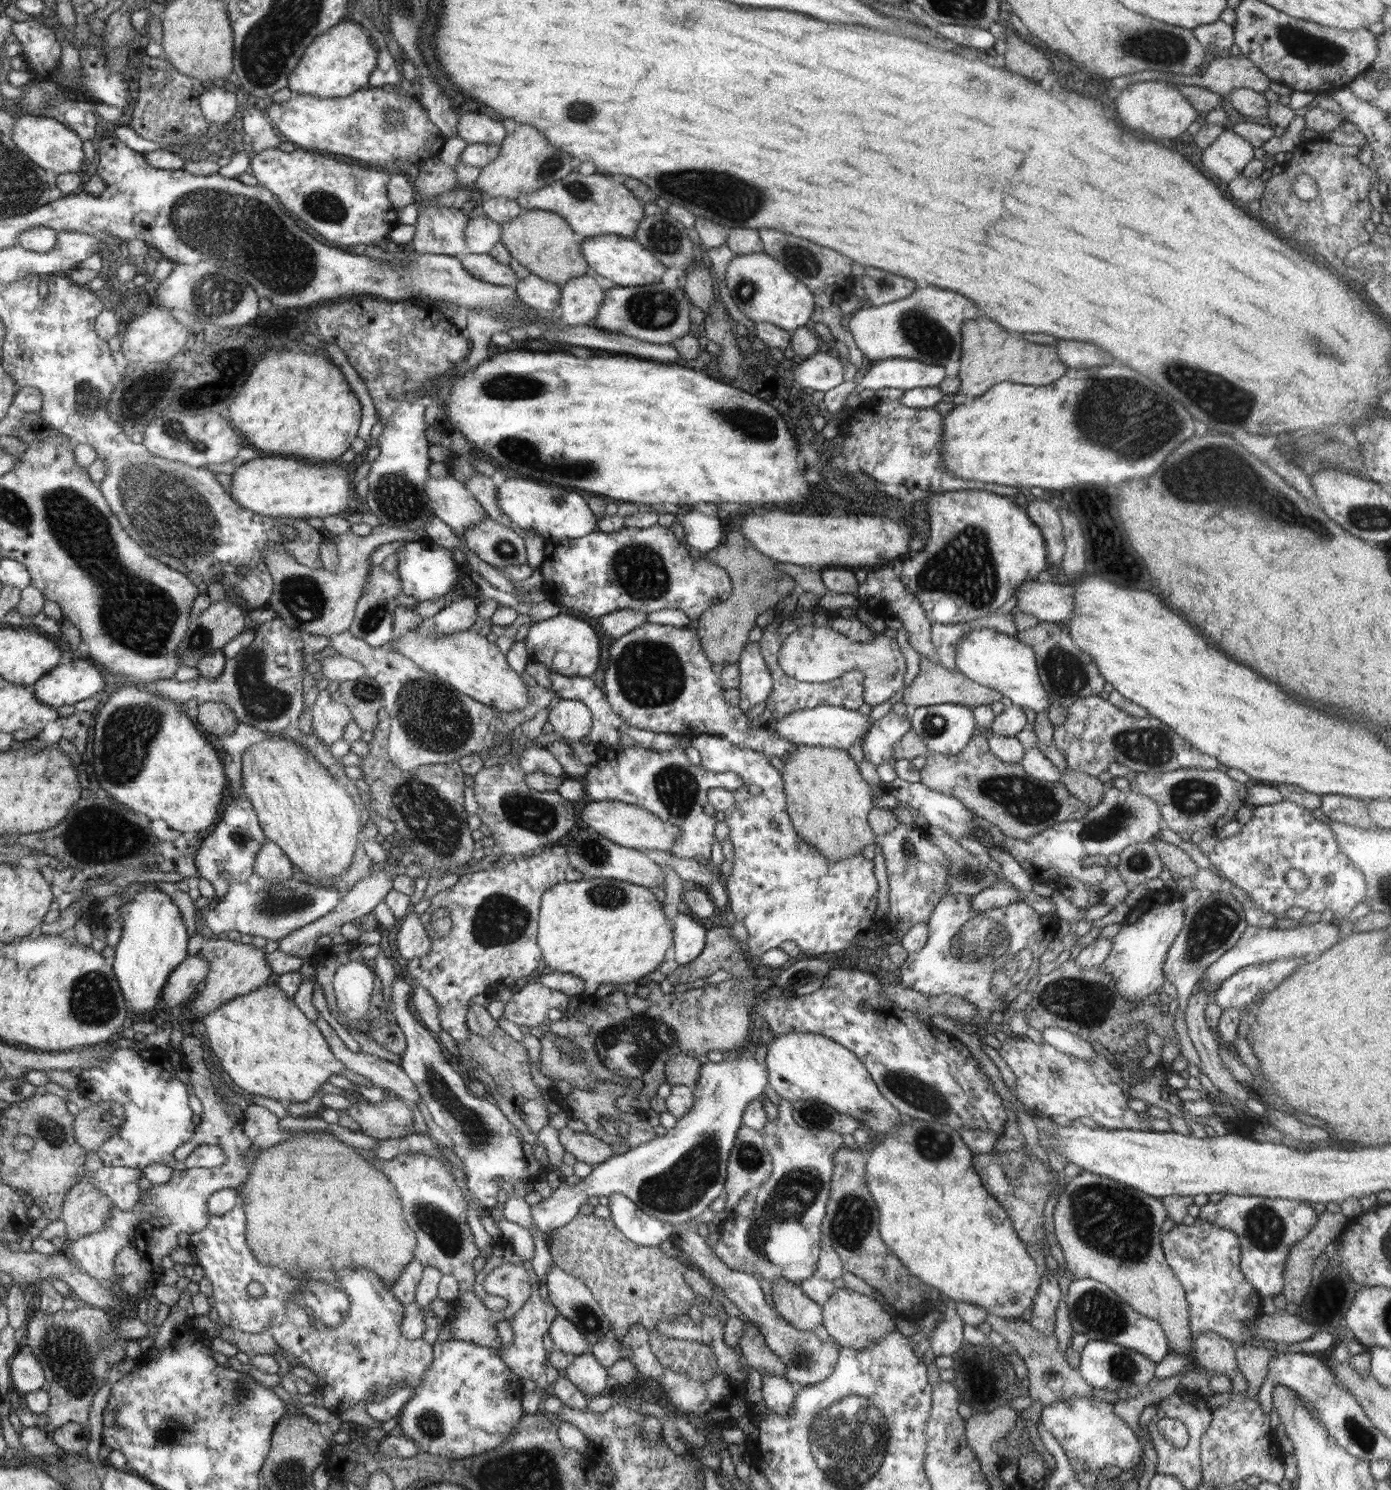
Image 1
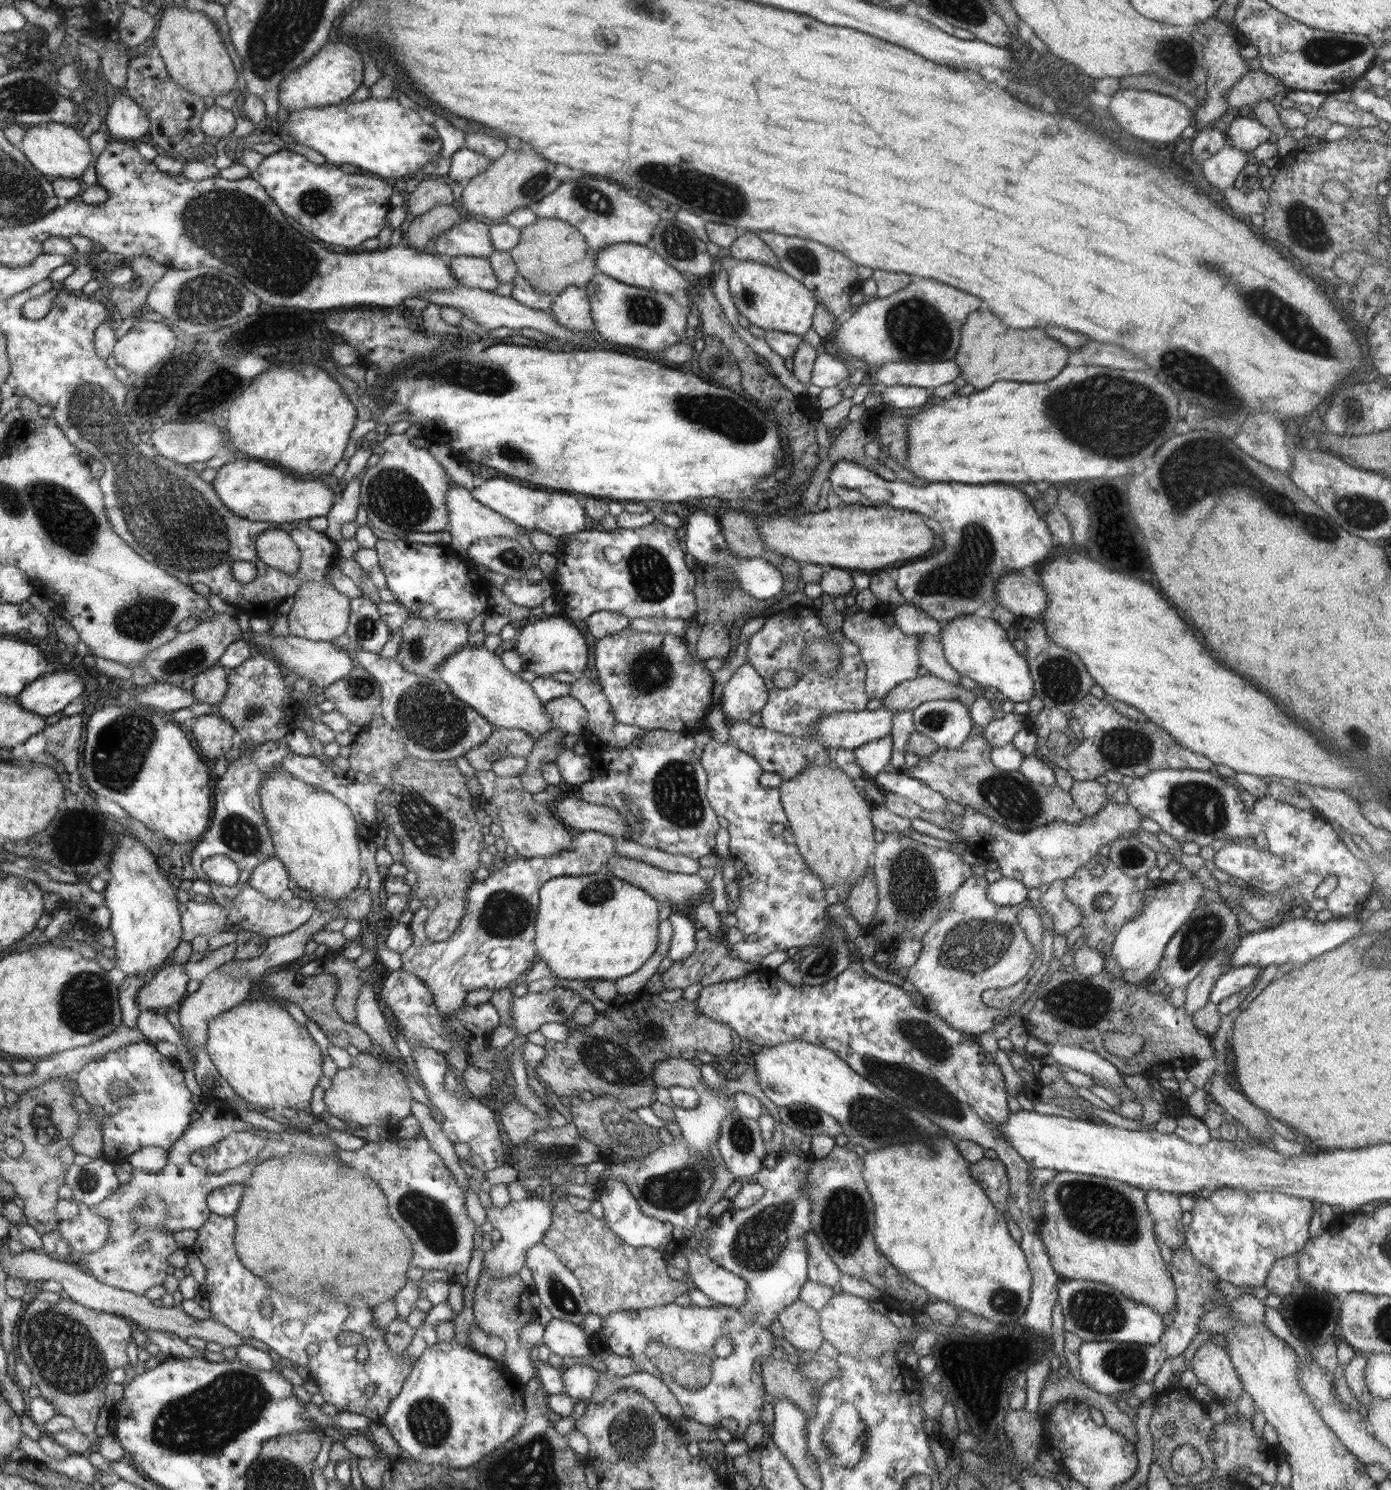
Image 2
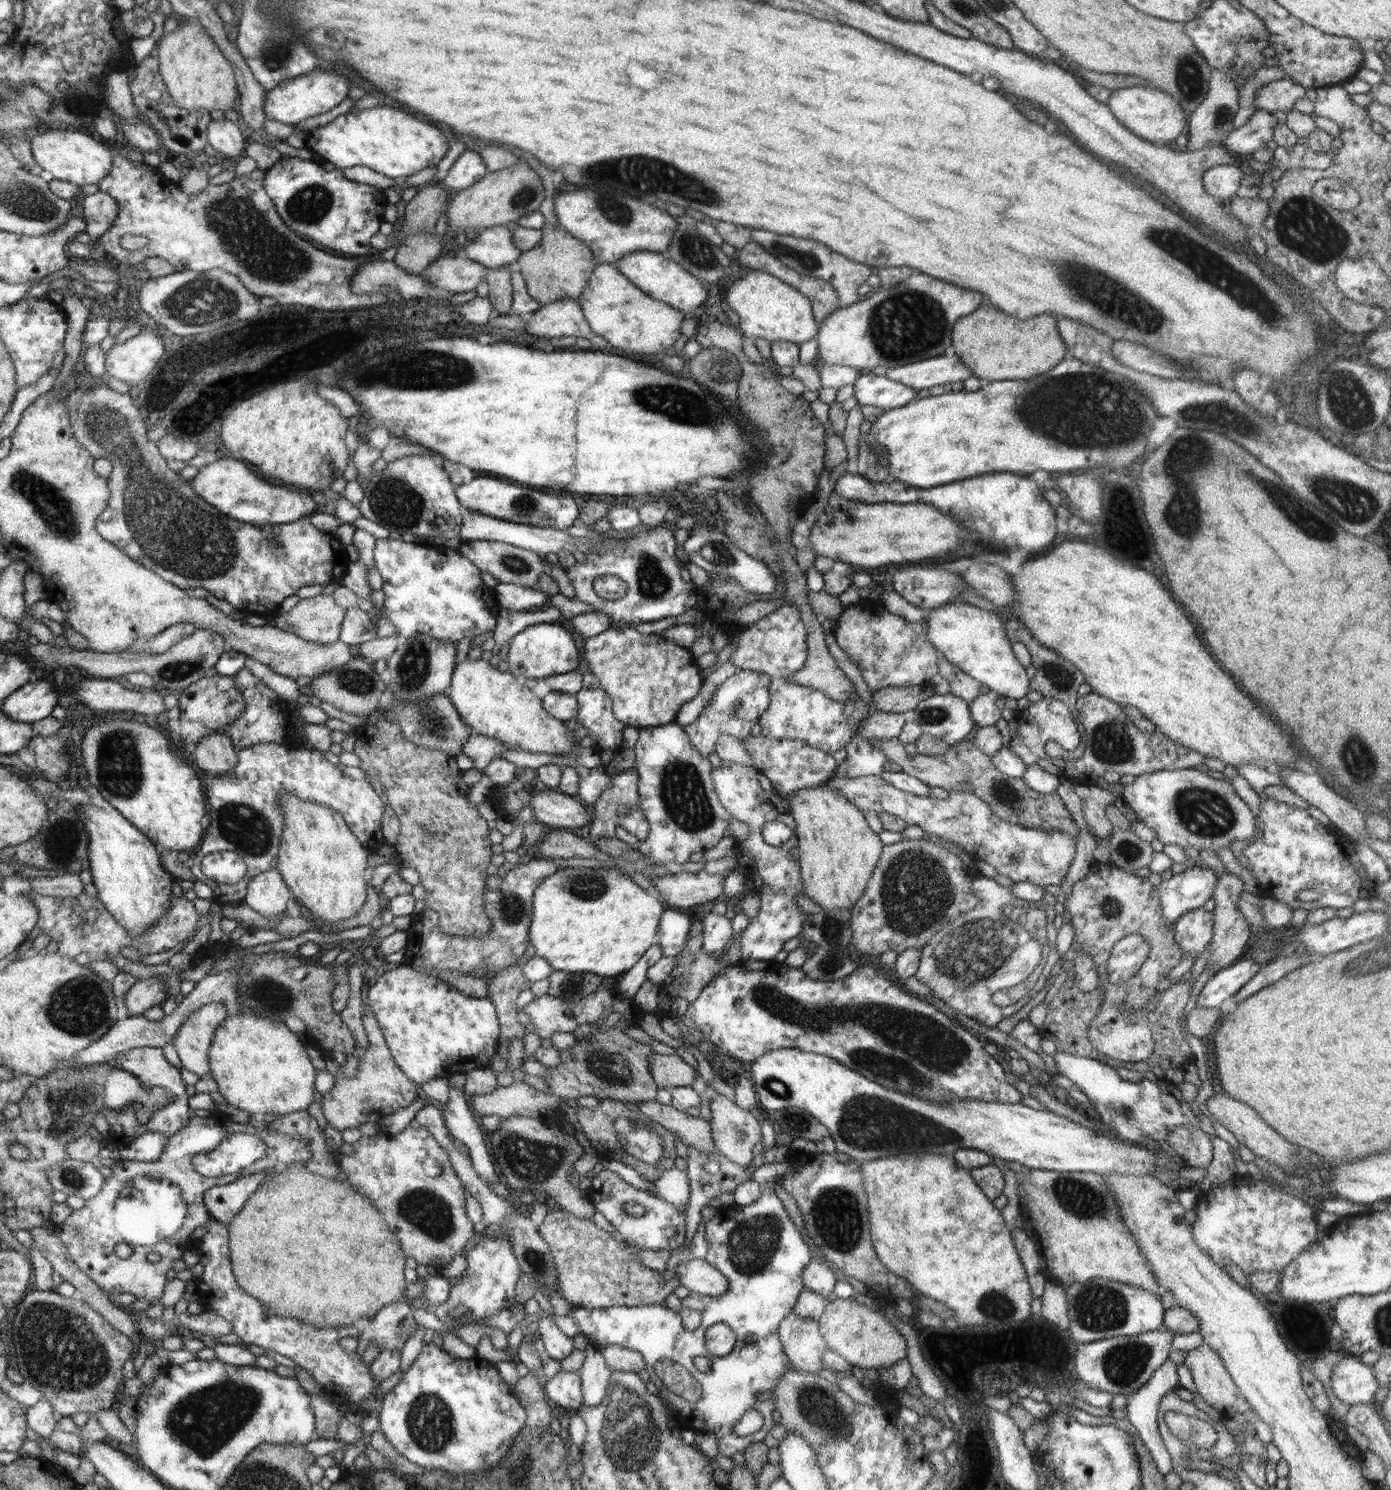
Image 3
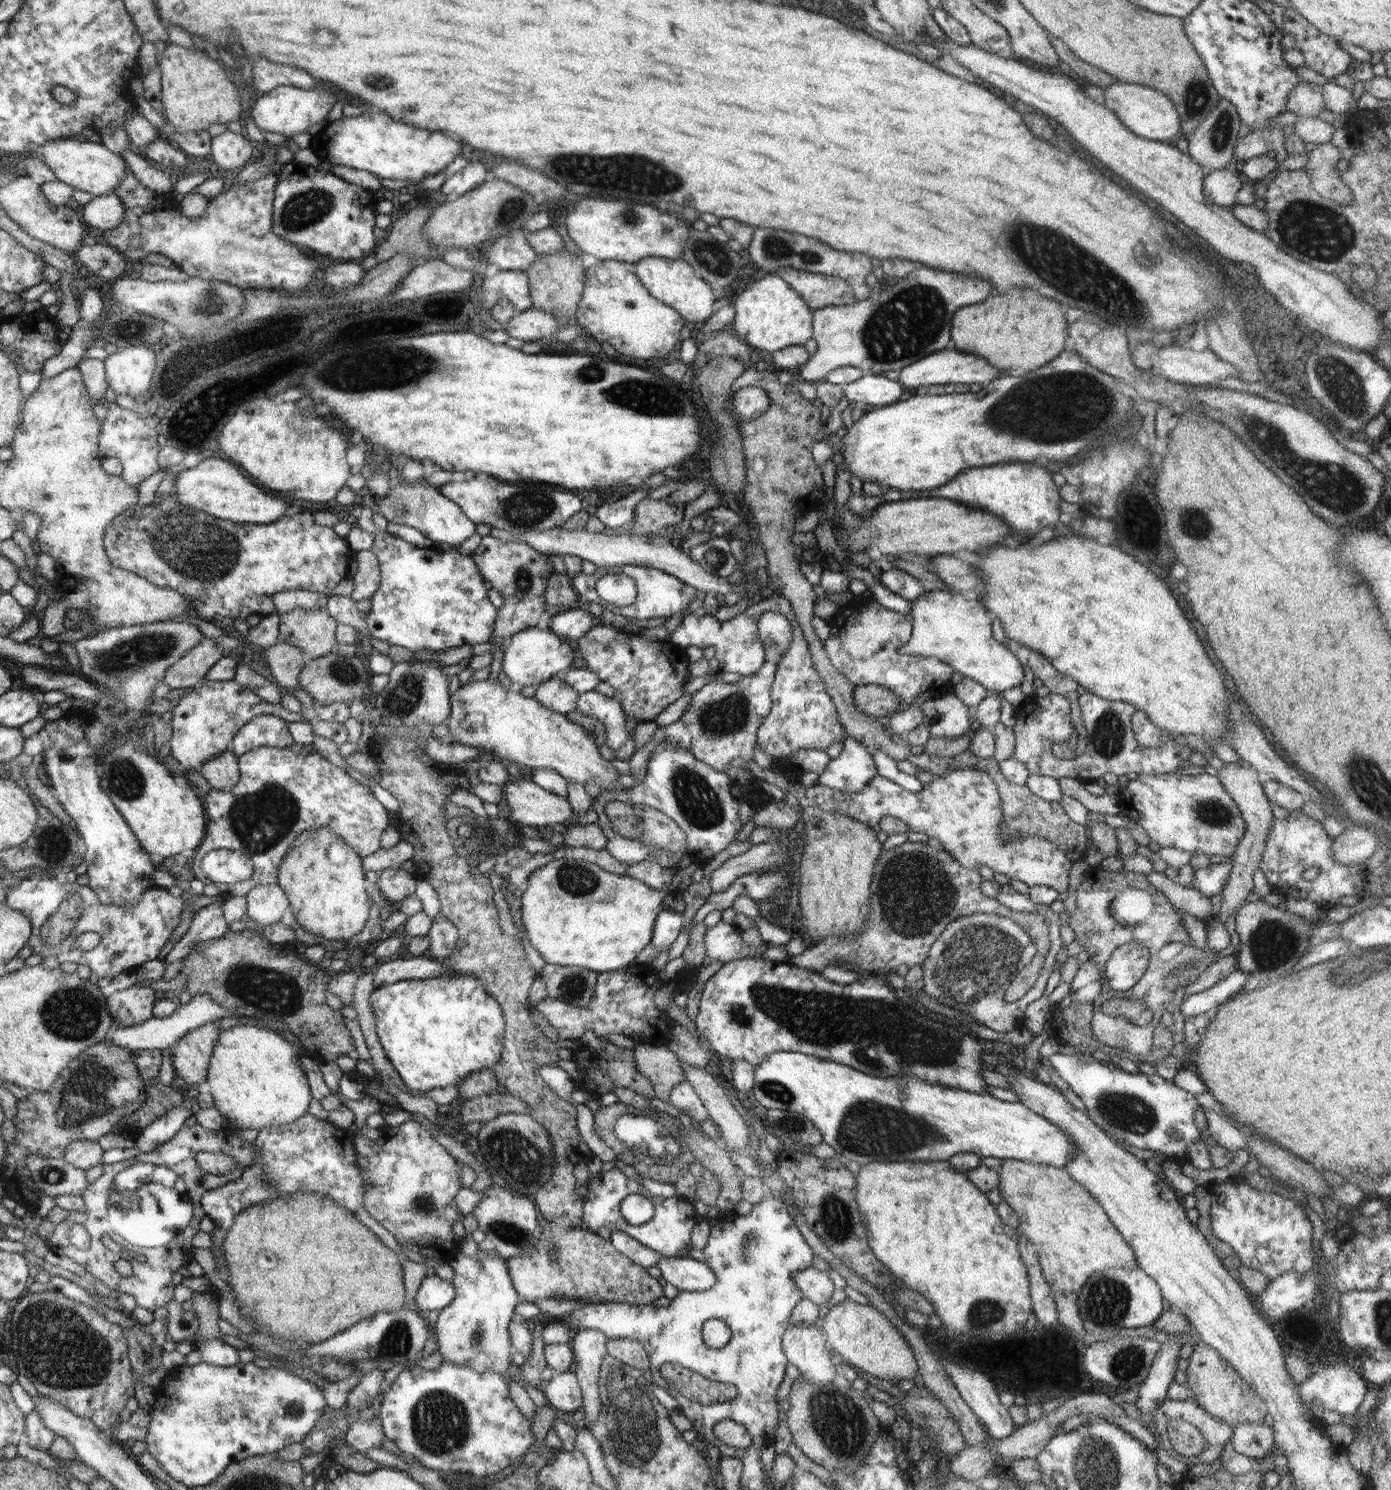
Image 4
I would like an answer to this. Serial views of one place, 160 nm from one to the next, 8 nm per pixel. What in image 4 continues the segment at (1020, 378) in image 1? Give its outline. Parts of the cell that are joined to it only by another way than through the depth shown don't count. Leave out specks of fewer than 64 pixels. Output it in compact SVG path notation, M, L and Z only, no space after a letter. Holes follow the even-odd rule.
M996 288L982 304L971 304L954 312L949 324L952 324L952 347L958 351L978 355L1000 368L1000 374L1008 374L1022 368L1030 372L1032 368L1040 368L1049 360L1056 358L1065 348L1068 337L1068 321L1060 302L1040 296L1028 288L1012 288L1006 294L1000 294Z

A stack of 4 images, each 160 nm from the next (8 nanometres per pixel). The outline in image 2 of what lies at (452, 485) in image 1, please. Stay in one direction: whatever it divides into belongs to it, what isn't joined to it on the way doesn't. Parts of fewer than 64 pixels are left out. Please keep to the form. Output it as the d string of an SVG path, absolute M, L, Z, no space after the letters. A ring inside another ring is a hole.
M462 486L452 487L451 490L448 490L447 504L449 508L449 527L447 530L452 537L452 543L448 546L455 548L462 556L466 556L467 548L479 539L511 538L517 540L519 534L528 533L528 530L523 526L514 524L487 506L482 506L480 502L474 500L470 490Z

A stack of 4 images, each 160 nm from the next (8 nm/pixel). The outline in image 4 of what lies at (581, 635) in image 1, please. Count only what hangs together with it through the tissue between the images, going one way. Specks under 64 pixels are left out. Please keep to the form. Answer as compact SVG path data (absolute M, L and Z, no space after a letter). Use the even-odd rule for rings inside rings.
M541 626L531 627L513 635L508 644L504 644L504 653L501 669L504 674L510 678L515 686L538 686L540 683L546 683L557 672L568 668L574 658L574 650L562 642L562 639L550 628Z

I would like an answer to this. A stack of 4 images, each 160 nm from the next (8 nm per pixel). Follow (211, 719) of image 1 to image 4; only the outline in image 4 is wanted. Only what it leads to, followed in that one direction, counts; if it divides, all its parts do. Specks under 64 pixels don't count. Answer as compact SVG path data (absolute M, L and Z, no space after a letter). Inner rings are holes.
M229 748L222 754L207 760L202 765L200 772L212 788L226 792L239 783L238 760L239 756L236 756L236 753Z

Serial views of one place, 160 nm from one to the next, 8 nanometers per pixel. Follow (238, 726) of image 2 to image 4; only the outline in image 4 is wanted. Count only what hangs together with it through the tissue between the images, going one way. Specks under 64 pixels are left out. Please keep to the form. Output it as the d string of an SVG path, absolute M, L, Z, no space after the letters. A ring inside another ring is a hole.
M260 715L235 734L230 749L242 756L258 747L288 748L292 746L290 734L287 721L274 715Z

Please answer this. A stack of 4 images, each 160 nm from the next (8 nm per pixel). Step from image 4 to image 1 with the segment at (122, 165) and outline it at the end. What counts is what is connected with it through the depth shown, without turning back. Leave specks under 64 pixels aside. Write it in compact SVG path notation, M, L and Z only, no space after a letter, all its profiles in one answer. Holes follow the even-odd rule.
M15 114L14 127L9 130L11 140L23 150L31 160L40 168L53 172L55 175L74 173L80 170L84 162L82 152L82 140L76 132L72 132L62 121L56 121L48 117Z

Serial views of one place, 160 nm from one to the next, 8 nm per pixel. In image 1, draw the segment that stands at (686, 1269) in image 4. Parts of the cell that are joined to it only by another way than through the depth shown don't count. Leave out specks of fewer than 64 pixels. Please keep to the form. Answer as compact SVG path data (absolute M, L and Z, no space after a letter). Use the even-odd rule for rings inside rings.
M679 1231L672 1235L675 1246L683 1249L686 1256L690 1258L690 1263L704 1276L709 1278L715 1288L720 1288L732 1304L740 1309L744 1318L757 1325L764 1331L765 1342L768 1348L782 1360L785 1366L785 1378L790 1382L801 1382L805 1386L812 1386L821 1380L826 1380L832 1374L835 1367L840 1346L832 1340L821 1342L820 1338L814 1335L814 1331L798 1330L787 1320L785 1321L776 1310L773 1310L767 1303L762 1286L756 1279L756 1275L740 1272L728 1268L722 1260L716 1256L714 1250L706 1244L706 1239L694 1233L694 1231Z

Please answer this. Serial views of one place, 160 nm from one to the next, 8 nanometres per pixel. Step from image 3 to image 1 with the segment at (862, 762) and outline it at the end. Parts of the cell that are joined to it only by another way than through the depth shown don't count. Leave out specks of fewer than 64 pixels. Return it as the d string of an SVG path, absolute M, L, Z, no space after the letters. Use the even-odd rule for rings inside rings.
M892 712L876 720L863 738L864 759L875 765L893 762L894 744L910 730L910 719L902 719Z

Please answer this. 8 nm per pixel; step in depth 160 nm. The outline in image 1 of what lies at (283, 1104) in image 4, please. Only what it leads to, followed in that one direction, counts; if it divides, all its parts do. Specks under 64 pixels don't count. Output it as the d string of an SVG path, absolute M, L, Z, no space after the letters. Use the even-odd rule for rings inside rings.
M278 985L241 994L202 1019L209 1054L240 1092L281 1104L307 1102L332 1076L344 1076L346 1067L334 1057L320 1029L306 1018L294 1000Z

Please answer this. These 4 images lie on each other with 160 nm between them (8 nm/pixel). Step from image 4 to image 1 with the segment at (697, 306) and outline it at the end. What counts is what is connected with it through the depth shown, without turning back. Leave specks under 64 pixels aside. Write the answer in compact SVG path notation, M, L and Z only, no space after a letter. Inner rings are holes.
M601 235L592 239L581 239L581 241L580 248L591 271L605 276L618 286L631 287L658 283L666 272L667 266L634 239L618 235Z

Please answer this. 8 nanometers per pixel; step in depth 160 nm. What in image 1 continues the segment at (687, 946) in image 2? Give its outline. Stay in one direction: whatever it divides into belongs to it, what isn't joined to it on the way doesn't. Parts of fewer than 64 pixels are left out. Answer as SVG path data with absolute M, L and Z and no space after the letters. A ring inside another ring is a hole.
M678 913L673 919L675 961L680 965L692 962L705 945L705 932L701 919Z

